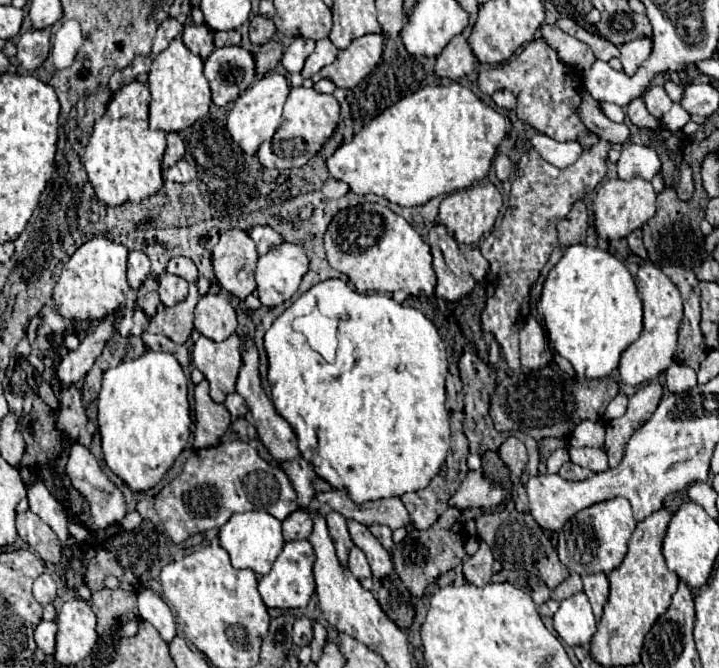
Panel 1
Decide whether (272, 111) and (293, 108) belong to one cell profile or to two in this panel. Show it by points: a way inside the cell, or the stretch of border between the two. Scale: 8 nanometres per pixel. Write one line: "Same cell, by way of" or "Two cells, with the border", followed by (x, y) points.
Two cells, with the border (255, 155), (258, 149), (263, 144), (268, 143), (278, 130), (283, 115), (283, 106), (290, 94), (291, 87)

